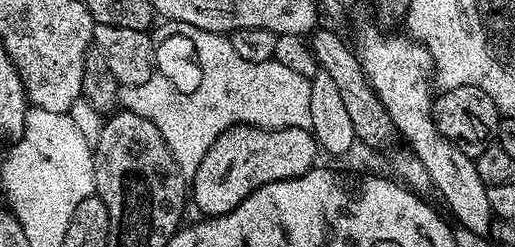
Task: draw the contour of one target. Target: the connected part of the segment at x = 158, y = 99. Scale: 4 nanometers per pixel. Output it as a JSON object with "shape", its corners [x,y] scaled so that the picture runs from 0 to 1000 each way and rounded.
{"shape":[[[330,85],[313,97],[311,150],[322,178],[307,198],[307,279],[283,336],[235,344],[233,409],[250,409],[254,453],[276,466],[307,514],[334,632],[334,664],[351,721],[371,725],[384,692],[400,611],[441,522],[452,506],[497,506],[503,522],[598,522],[602,510],[602,352],[600,316],[548,271],[534,239],[509,255],[485,255],[454,206],[449,162],[437,138],[392,126],[369,109],[369,93]]]}

